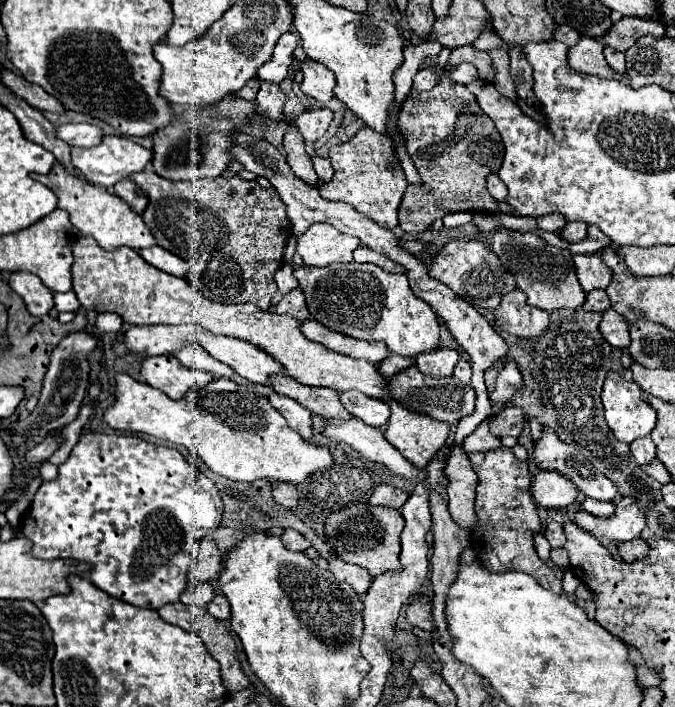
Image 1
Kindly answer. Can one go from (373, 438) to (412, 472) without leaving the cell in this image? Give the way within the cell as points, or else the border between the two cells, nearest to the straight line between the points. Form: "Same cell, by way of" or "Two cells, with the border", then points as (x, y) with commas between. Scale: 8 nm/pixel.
Same cell, by way of (390, 457)

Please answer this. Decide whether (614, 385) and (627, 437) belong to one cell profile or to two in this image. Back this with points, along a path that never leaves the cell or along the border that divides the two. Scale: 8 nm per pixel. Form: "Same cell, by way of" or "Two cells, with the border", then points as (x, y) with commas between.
Same cell, by way of (620, 411)

